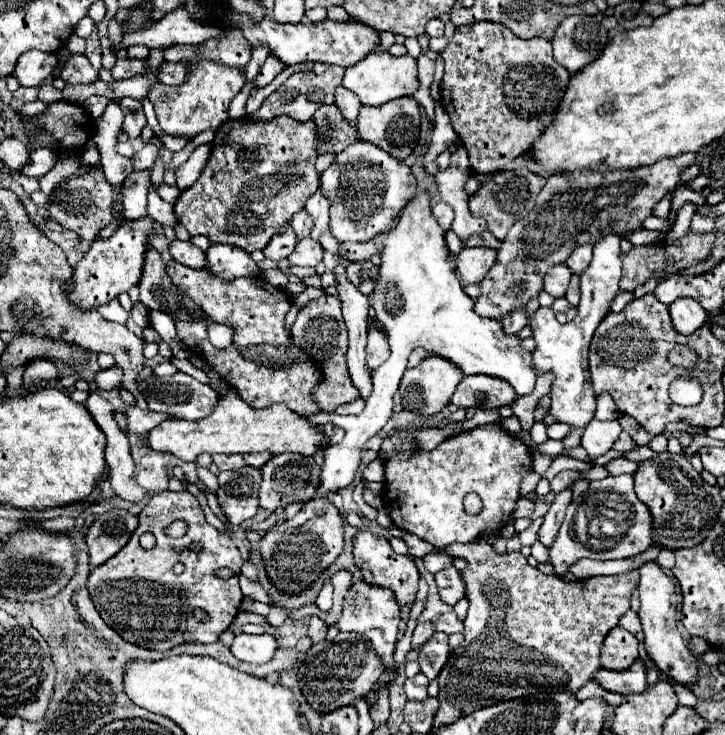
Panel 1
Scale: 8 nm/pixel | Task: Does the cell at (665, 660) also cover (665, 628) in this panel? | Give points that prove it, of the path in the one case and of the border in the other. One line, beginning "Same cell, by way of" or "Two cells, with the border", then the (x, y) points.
Same cell, by way of (658, 644)

